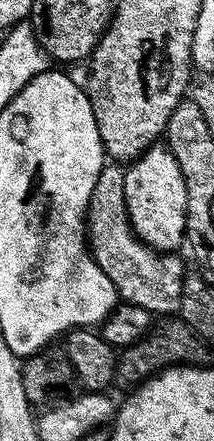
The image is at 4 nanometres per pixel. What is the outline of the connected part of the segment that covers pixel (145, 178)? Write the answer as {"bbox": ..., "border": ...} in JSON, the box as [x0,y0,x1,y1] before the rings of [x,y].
{"bbox":[124,145,188,253],"border":[[[155,145],[149,147],[139,159],[134,160],[125,168],[124,177],[124,197],[126,198],[126,208],[130,214],[130,224],[138,239],[153,251],[159,253],[174,253],[179,250],[178,246],[183,246],[186,239],[186,206],[188,197],[184,189],[184,173],[180,173],[180,165],[176,157],[165,145]]]}

